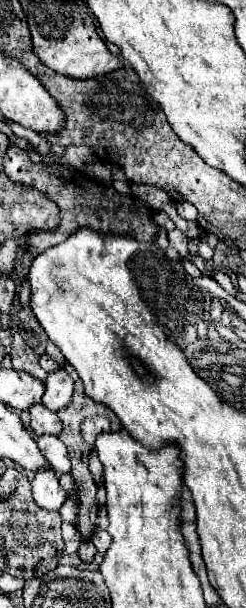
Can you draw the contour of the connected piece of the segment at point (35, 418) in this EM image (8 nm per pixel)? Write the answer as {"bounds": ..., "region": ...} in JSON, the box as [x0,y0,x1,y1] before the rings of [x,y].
{"bounds":[29,405,61,435],"region":[[[33,405],[29,409],[29,413],[31,413],[31,425],[29,425],[31,433],[35,433],[35,435],[45,435],[45,433],[59,435],[61,421],[59,421],[57,413],[49,411],[45,405]]]}

